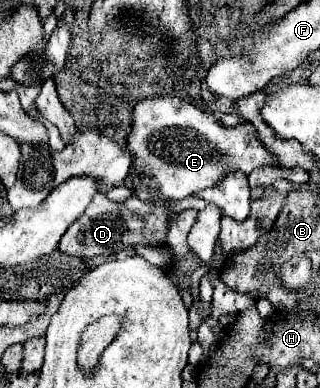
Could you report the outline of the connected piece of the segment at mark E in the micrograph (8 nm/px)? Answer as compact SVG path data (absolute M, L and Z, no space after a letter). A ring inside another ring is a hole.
M153 97L139 101L133 109L133 129L127 137L127 147L135 165L135 193L143 201L151 197L185 199L199 189L211 187L235 169L249 175L253 169L277 163L275 155L261 147L251 123L223 127L215 117L181 97ZM141 175L153 177L153 193L139 189Z

